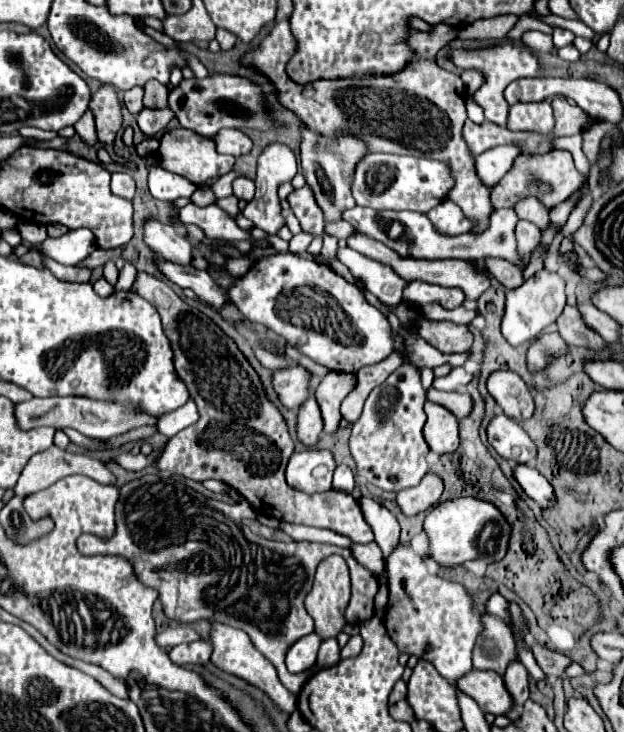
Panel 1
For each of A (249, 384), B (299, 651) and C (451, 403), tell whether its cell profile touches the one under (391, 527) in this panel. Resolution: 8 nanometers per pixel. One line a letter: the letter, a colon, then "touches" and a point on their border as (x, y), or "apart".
A: touches (366, 520)
B: apart
C: apart

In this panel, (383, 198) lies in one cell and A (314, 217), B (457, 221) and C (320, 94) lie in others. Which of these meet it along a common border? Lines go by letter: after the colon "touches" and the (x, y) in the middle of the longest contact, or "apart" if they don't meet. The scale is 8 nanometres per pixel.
A: apart
B: touches (437, 205)
C: touches (423, 157)

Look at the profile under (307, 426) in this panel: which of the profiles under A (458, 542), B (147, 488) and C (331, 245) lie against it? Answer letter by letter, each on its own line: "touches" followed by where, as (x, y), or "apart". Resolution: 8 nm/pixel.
A: apart
B: apart
C: apart

